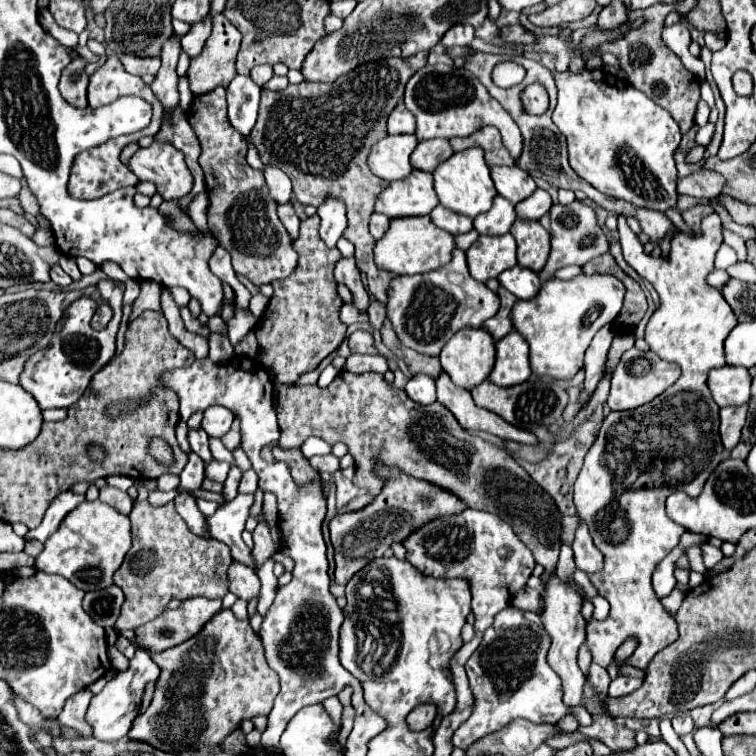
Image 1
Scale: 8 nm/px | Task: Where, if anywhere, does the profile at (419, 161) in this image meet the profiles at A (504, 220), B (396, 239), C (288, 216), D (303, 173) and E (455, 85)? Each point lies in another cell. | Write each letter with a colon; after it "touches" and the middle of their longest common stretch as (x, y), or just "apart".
A: apart
B: apart
C: apart
D: apart
E: touches (434, 138)

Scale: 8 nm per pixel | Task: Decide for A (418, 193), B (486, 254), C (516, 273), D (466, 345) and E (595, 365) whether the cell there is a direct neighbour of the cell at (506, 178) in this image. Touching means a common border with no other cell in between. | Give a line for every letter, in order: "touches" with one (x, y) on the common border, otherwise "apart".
A: apart
B: apart
C: apart
D: apart
E: apart

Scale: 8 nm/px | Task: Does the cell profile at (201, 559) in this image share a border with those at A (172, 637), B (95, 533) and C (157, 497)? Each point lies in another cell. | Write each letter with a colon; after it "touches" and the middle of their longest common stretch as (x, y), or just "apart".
A: touches (202, 597)
B: touches (131, 533)
C: touches (165, 503)

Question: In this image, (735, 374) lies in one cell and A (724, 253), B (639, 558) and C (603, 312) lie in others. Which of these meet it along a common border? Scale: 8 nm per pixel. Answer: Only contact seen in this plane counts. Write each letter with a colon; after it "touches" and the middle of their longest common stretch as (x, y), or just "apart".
A: apart
B: touches (708, 386)
C: apart

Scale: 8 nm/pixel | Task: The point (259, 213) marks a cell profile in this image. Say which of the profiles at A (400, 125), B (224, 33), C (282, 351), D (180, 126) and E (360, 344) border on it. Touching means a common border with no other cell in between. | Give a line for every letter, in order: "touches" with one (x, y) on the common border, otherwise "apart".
A: apart
B: touches (210, 91)
C: touches (296, 264)
D: touches (199, 150)
E: apart

